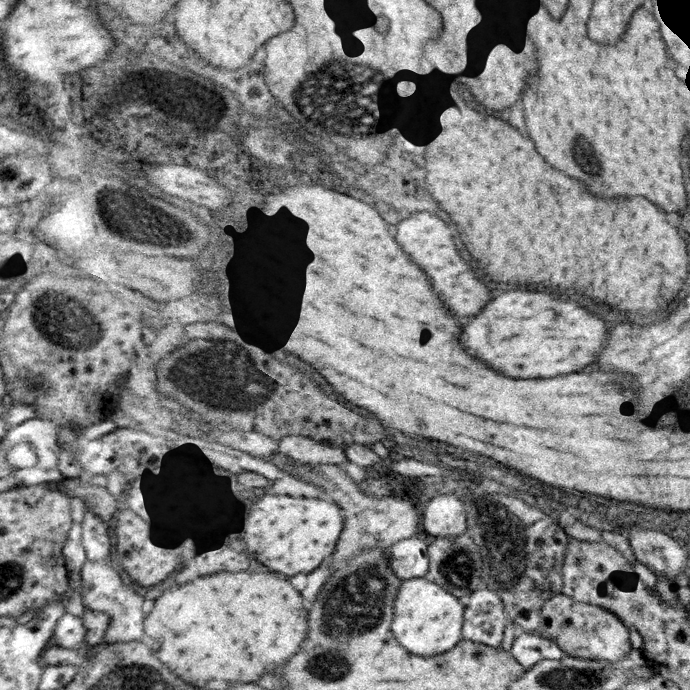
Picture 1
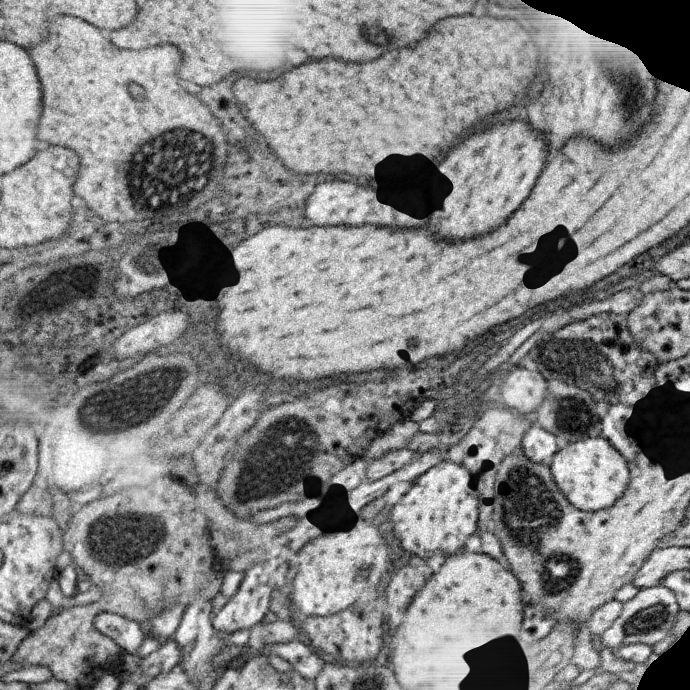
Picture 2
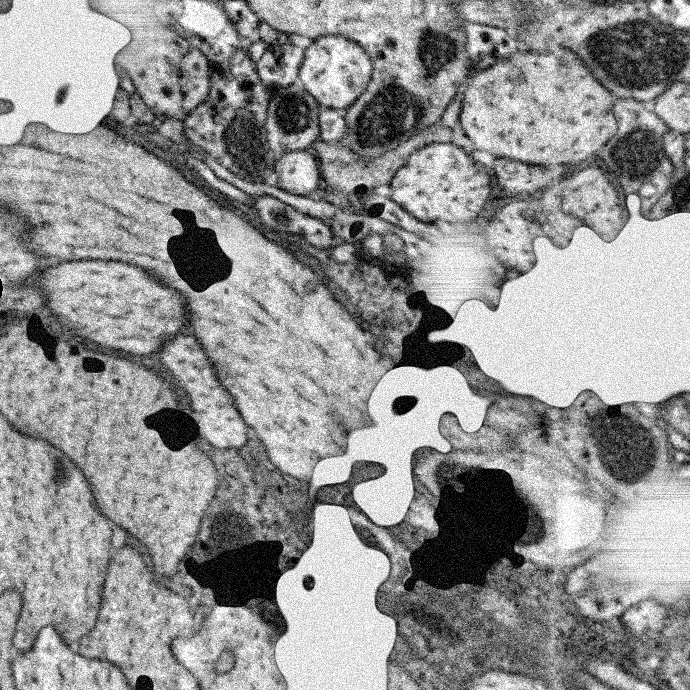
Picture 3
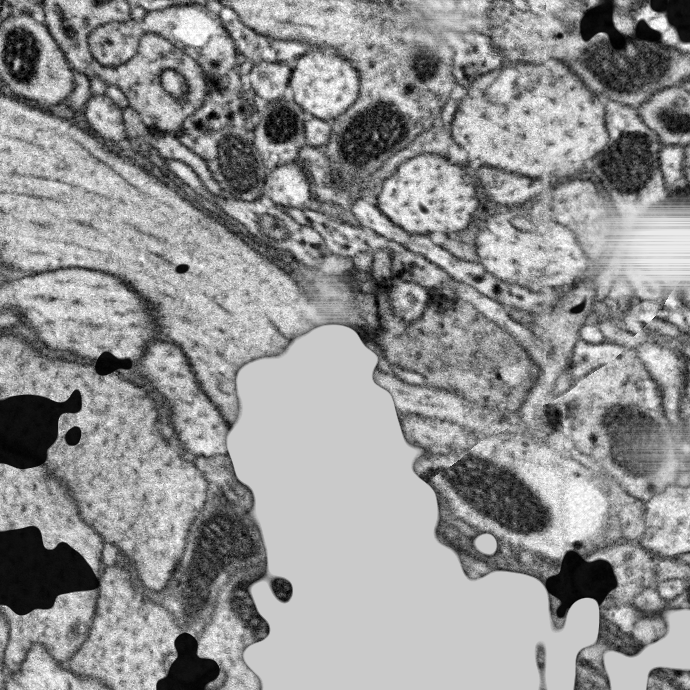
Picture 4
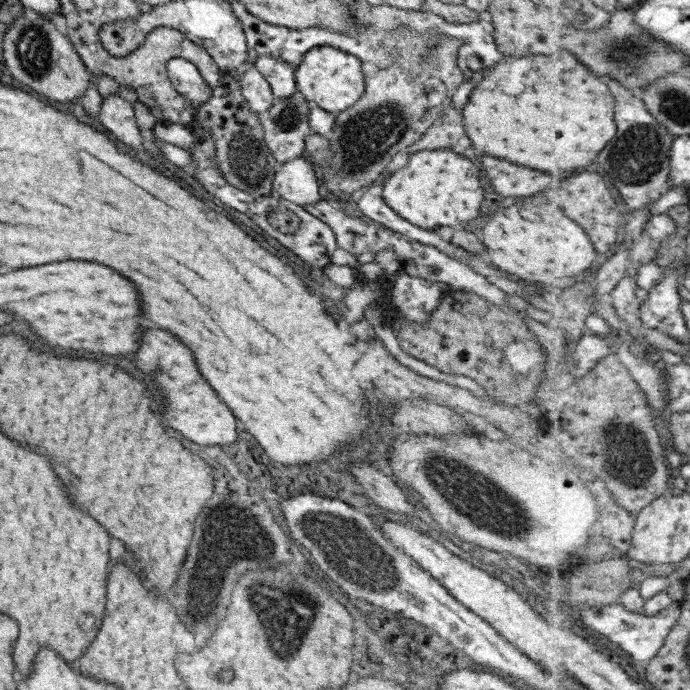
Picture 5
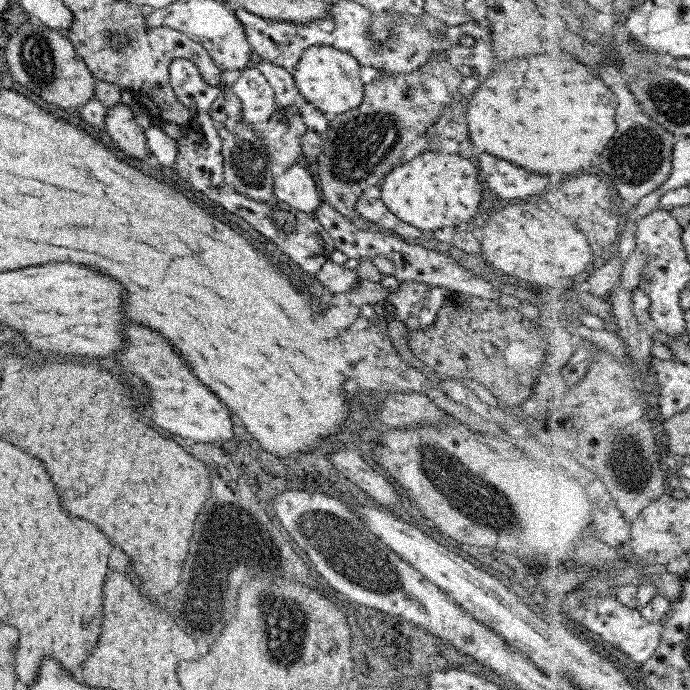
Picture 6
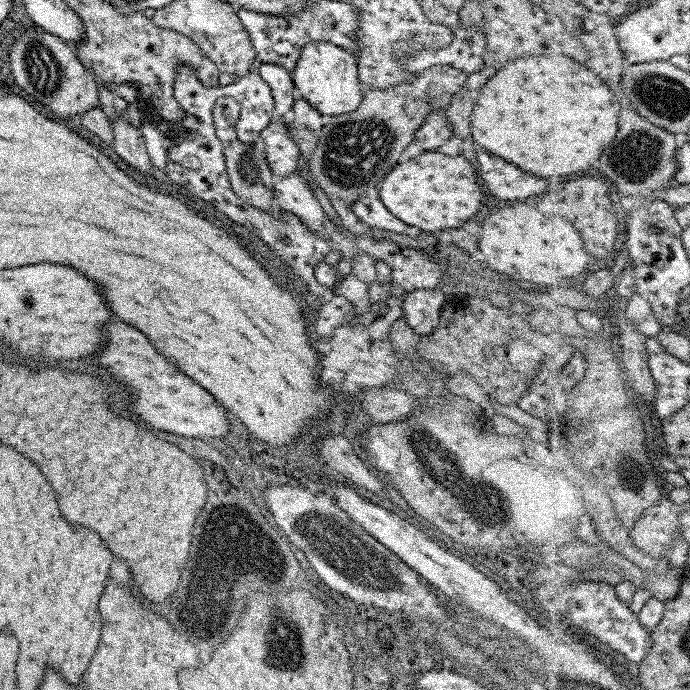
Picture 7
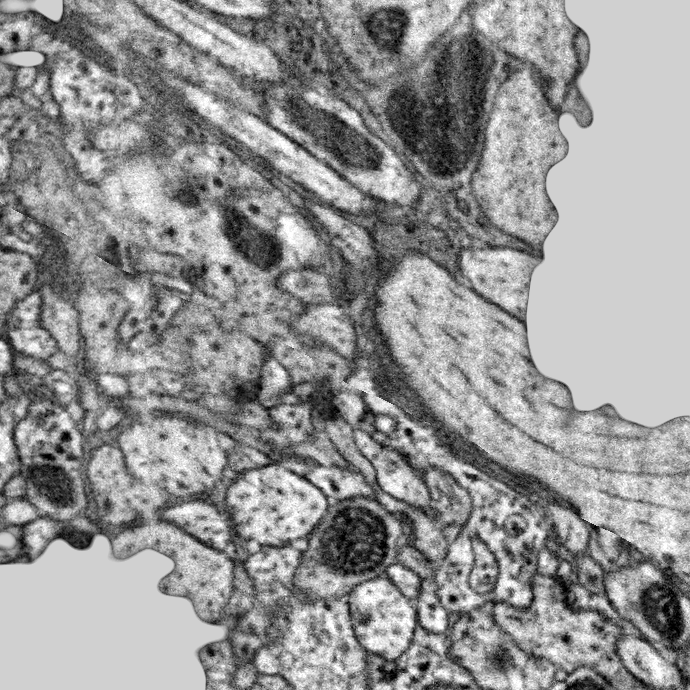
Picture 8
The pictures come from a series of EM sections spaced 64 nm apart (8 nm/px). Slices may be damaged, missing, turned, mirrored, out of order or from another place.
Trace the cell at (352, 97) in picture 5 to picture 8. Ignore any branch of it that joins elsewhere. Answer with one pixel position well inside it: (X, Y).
(383, 619)

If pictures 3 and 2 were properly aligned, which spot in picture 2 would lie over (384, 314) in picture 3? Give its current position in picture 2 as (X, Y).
(353, 394)

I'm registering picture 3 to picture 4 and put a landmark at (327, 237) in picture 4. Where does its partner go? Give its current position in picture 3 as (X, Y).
(336, 228)

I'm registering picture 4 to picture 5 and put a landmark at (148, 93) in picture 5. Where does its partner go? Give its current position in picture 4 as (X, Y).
(139, 102)

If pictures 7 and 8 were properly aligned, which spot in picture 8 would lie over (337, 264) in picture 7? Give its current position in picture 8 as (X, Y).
(365, 431)

